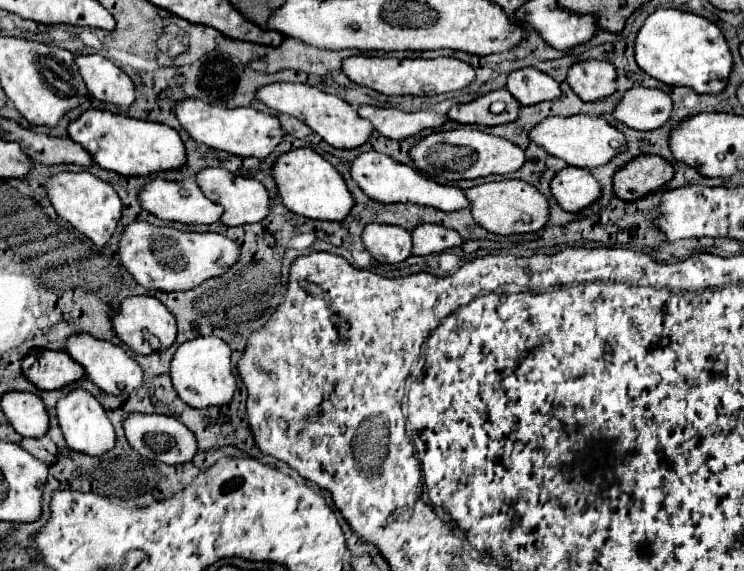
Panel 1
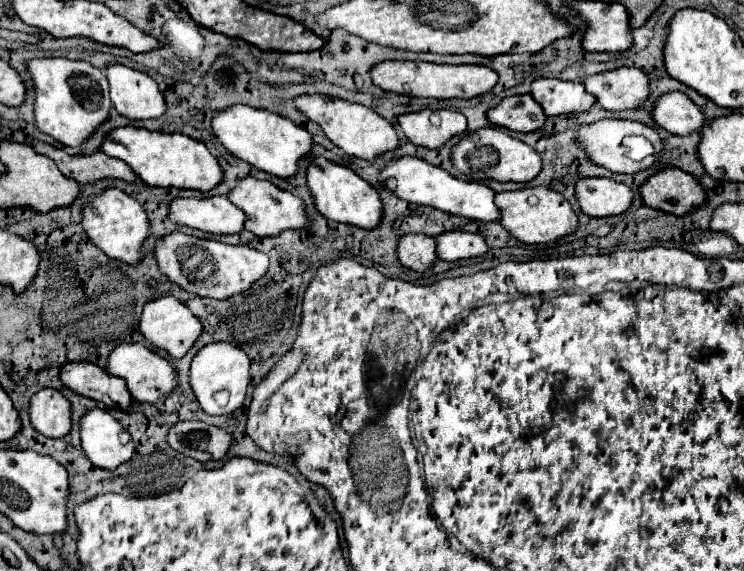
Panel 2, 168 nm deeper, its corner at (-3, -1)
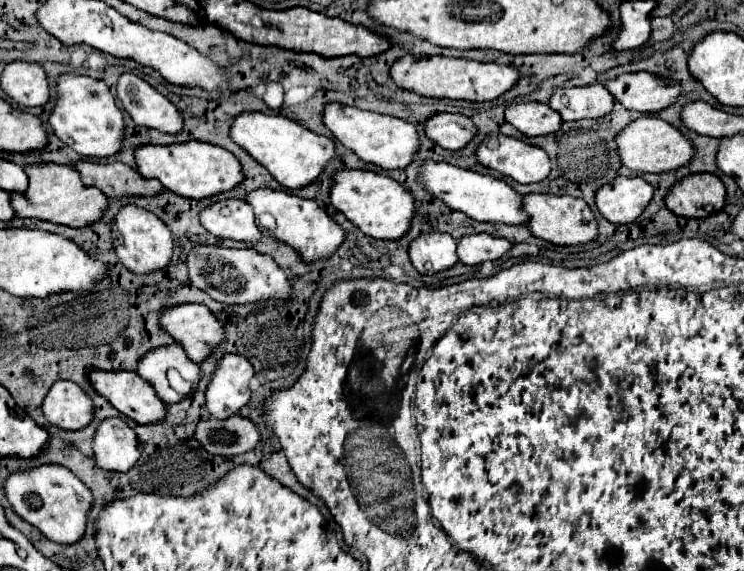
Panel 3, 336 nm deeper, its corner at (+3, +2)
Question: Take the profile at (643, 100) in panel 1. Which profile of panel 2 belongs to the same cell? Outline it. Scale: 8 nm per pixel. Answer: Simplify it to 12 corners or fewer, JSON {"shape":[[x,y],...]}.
{"shape":[[664,94],[652,116],[678,136],[700,132],[704,112],[686,94]]}

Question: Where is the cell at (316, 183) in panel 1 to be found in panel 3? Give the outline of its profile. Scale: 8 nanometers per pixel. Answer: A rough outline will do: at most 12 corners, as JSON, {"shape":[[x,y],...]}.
{"shape":[[338,169],[330,203],[364,235],[400,239],[414,197],[374,171]]}

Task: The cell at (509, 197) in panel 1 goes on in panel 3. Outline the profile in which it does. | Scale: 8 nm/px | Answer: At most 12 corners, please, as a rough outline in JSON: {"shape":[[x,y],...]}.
{"shape":[[522,195],[526,227],[554,245],[596,237],[578,197]]}

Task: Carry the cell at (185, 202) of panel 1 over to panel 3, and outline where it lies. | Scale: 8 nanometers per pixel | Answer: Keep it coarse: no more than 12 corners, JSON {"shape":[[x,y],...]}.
{"shape":[[222,199],[200,211],[204,229],[256,243],[262,231],[246,201]]}

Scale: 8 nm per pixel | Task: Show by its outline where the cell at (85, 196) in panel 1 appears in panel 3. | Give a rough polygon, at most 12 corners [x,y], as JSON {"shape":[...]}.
{"shape":[[120,207],[112,225],[118,261],[132,273],[164,269],[172,235],[150,211]]}

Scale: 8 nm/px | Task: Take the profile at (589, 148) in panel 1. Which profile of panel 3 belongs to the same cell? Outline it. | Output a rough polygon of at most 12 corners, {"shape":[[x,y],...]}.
{"shape":[[658,117],[614,137],[622,165],[662,173],[686,165],[692,143]]}

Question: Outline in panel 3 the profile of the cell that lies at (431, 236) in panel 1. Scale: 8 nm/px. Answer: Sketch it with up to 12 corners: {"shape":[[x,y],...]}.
{"shape":[[492,235],[456,241],[460,263],[500,259],[510,241]]}

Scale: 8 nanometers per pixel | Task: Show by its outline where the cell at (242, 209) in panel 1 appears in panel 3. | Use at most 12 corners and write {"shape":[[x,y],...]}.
{"shape":[[254,189],[246,203],[270,213],[266,231],[302,253],[330,257],[344,239],[314,199]]}

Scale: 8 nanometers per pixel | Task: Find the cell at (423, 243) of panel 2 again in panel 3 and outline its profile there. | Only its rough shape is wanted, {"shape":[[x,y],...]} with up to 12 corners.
{"shape":[[426,233],[408,255],[418,273],[434,275],[458,261],[456,239]]}

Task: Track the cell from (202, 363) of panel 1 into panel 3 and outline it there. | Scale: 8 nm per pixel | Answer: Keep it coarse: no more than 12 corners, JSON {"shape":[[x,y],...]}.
{"shape":[[222,355],[206,387],[206,409],[224,421],[250,399],[254,369]]}

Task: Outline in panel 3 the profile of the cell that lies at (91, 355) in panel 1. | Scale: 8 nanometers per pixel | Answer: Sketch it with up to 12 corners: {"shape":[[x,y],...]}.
{"shape":[[178,343],[148,351],[136,375],[156,389],[166,405],[182,395],[168,385],[176,369],[190,383],[200,375]]}

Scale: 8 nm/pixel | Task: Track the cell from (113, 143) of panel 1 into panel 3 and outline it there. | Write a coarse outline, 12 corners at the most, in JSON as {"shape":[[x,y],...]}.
{"shape":[[200,141],[138,145],[136,169],[192,199],[230,191],[242,167]]}

